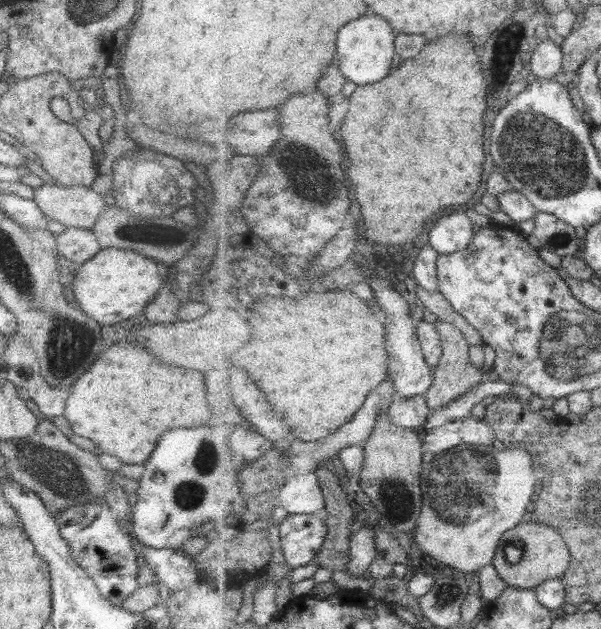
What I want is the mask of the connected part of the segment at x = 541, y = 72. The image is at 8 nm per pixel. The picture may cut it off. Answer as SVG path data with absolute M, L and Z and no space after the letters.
M546 40L538 45L530 63L531 73L537 78L554 79L563 71L563 48L554 41Z

